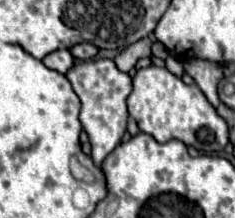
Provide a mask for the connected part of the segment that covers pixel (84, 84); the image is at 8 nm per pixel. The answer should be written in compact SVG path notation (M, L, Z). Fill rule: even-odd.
M89 59L77 61L65 75L73 91L81 101L79 121L83 131L89 135L91 143L91 159L95 165L101 165L103 159L121 143L128 125L127 95L131 93L131 77L117 69L113 59Z

